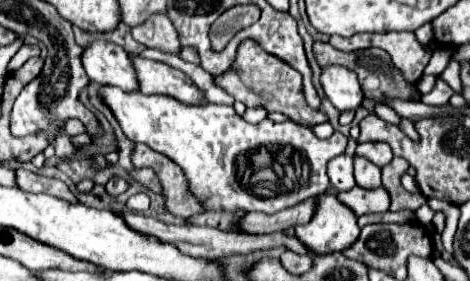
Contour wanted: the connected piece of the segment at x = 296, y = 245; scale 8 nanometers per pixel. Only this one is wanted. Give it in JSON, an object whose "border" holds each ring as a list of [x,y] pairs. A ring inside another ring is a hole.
{"border":[[[122,212],[122,218],[126,218],[128,228],[134,228],[134,232],[142,232],[146,236],[154,236],[156,240],[162,240],[166,244],[174,244],[180,248],[182,254],[190,254],[190,256],[204,256],[204,258],[222,258],[222,256],[230,256],[230,254],[248,254],[260,248],[274,248],[274,246],[286,246],[288,250],[296,252],[296,254],[310,254],[306,252],[306,246],[296,238],[296,236],[288,236],[286,232],[270,232],[270,234],[244,234],[244,232],[222,232],[216,228],[200,228],[200,226],[172,226],[172,224],[164,224],[156,218],[148,218],[144,214],[136,214],[136,212]]]}

